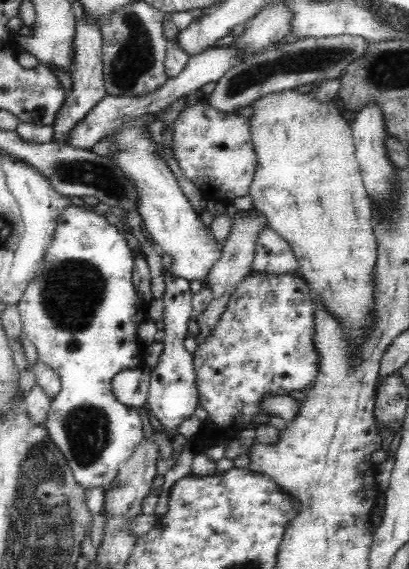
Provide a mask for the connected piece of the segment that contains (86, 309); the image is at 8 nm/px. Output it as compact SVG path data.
M71 204L59 215L54 234L52 235L51 245L47 248L44 256L43 265L41 265L36 277L28 283L24 294L19 300L18 310L20 311L22 321L22 331L29 338L29 341L35 345L38 359L57 372L62 385L60 392L52 399L46 423L44 424L45 430L47 430L47 436L49 436L51 442L55 443L57 449L63 454L67 465L73 471L75 480L81 484L83 490L97 489L97 487L106 489L115 479L115 475L118 474L119 467L130 458L140 439L143 439L141 417L135 415L135 413L129 415L131 413L129 407L118 403L111 392L111 379L117 373L123 371L123 369L137 369L145 366L143 358L144 346L138 341L138 327L147 318L147 312L142 313L142 315L137 314L139 313L137 312L137 307L142 305L144 301L138 297L132 283L133 269L135 267L135 250L129 248L124 232L107 222L106 216L101 209L93 213L93 209L76 207Z

